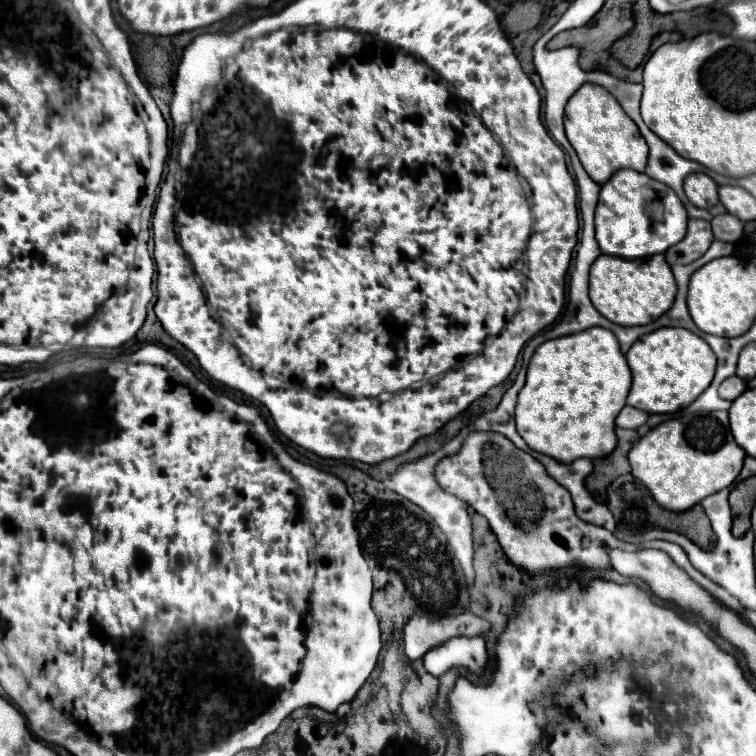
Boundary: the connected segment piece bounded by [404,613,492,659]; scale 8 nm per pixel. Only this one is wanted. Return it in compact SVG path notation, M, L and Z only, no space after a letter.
M474 613L446 615L440 619L428 619L414 615L404 627L404 651L408 659L420 659L426 651L446 643L452 637L480 637L490 631L490 623Z

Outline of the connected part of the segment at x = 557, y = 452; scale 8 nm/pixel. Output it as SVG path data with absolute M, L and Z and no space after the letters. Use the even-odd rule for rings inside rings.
M592 327L576 335L566 335L542 343L528 367L526 385L518 395L516 425L522 439L538 453L548 455L560 463L572 463L576 459L600 459L608 457L616 447L614 419L626 405L630 391L630 369L626 357L620 351L616 335L602 327Z

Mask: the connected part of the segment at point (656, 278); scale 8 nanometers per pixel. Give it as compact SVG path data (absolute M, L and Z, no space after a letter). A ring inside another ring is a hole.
M600 255L590 269L590 299L594 307L616 325L648 325L672 307L674 297L676 279L664 255L652 255L638 261Z

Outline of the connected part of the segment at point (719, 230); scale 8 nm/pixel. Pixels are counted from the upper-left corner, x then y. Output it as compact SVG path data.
M730 213L716 215L712 219L712 229L714 229L714 237L726 243L736 243L742 237L742 221Z

